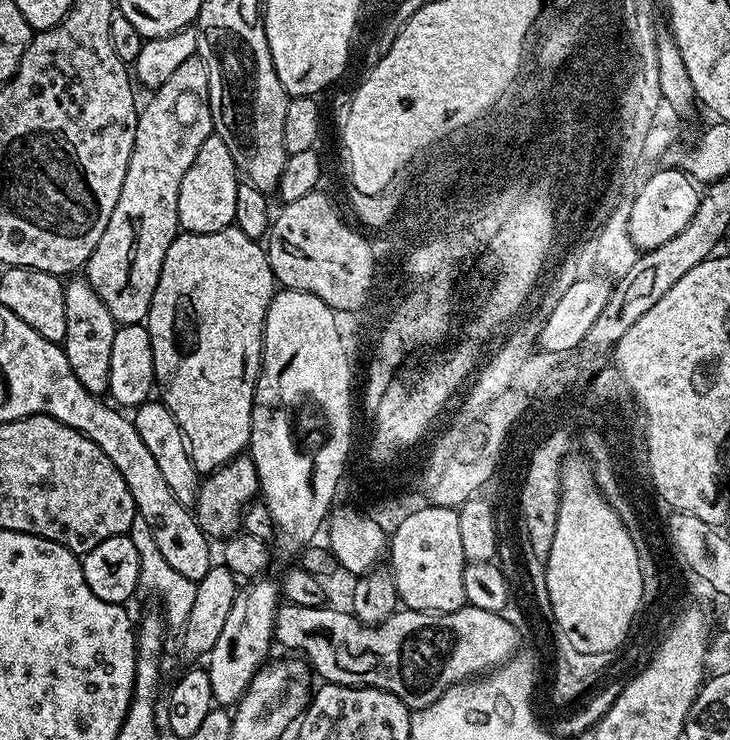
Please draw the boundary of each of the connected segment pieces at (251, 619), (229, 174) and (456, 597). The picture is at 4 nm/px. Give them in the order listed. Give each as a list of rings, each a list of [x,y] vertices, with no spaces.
[[[260,578],[237,591],[234,606],[226,614],[226,623],[222,625],[222,634],[218,642],[206,653],[206,671],[210,678],[210,690],[213,701],[220,706],[232,706],[248,691],[254,674],[264,667],[269,659],[268,647],[274,644],[276,610],[278,607],[278,588],[268,578]]]
[[[215,134],[208,136],[198,150],[190,170],[180,183],[178,190],[179,227],[184,232],[210,234],[229,227],[236,219],[236,189],[238,169],[226,142]]]
[[[424,506],[417,512],[407,513],[399,521],[401,524],[397,526],[396,533],[391,533],[392,577],[396,583],[396,595],[407,607],[415,608],[417,612],[453,612],[465,607],[462,574],[466,557],[462,550],[462,533],[458,530],[459,517],[459,511],[454,508]]]

